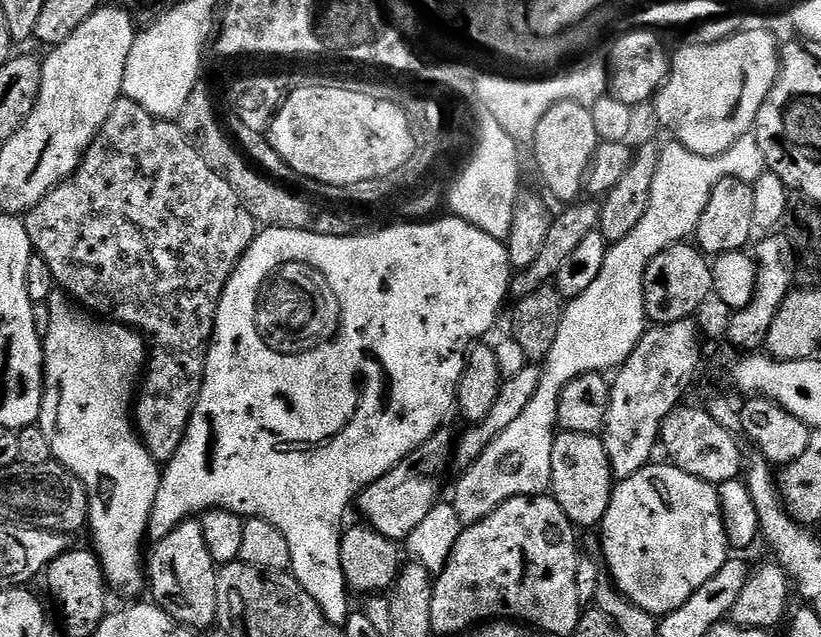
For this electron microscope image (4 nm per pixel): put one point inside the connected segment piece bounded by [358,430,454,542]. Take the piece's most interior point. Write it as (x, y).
(395, 505)

